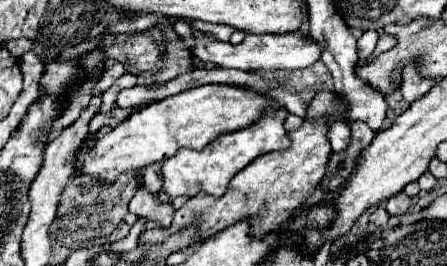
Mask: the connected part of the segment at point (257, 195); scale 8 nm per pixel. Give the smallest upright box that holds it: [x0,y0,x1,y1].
[141,91,351,243]

